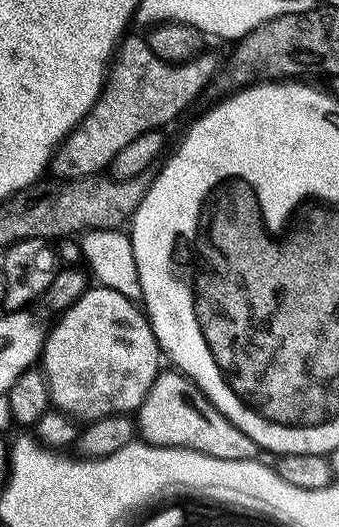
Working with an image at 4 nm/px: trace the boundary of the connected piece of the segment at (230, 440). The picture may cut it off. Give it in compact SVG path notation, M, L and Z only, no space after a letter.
M177 369L159 371L147 396L148 434L157 446L170 446L198 451L214 459L248 461L259 457L258 444L238 427L232 426L206 395Z

